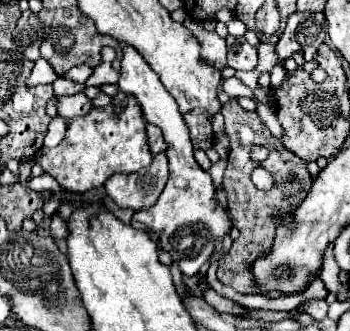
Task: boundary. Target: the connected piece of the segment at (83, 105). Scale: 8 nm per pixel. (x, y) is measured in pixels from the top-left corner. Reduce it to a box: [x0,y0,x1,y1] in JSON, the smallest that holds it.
[58,93,92,121]

